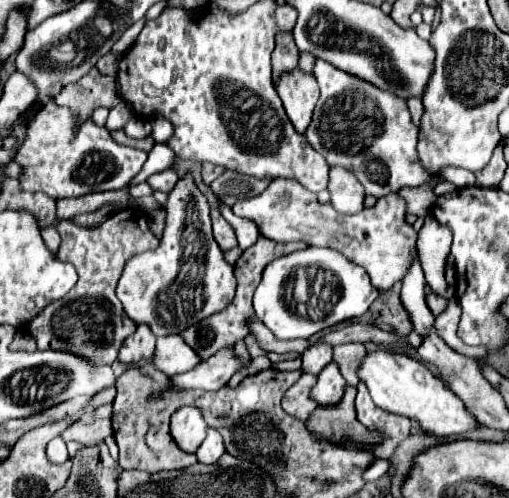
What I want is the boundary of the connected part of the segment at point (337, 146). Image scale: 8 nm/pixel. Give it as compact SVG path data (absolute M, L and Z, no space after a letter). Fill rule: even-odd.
M316 59L314 75L320 85L320 99L312 123L306 129L306 139L322 153L330 167L346 167L364 185L364 191L374 197L384 197L402 187L418 187L430 181L432 175L420 165L416 153L418 127L412 123L402 97L376 89L376 85L360 77L350 77L350 73L342 73L342 69L334 69L334 65L322 59Z

